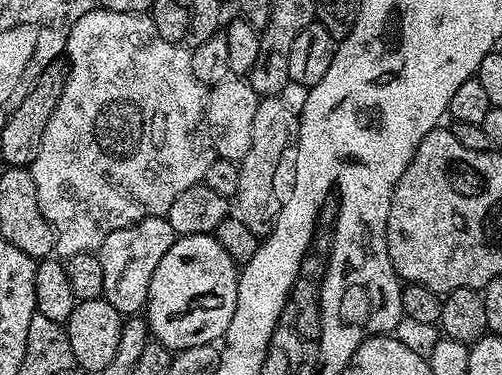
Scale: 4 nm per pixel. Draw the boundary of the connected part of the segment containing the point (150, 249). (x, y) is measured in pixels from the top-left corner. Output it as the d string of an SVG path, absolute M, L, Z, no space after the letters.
M166 217L146 218L129 228L117 228L117 232L109 232L109 236L105 236L97 251L105 276L103 297L117 308L119 314L135 316L146 307L149 280L153 280L153 272L157 264L161 264L161 256L169 252L176 237Z

